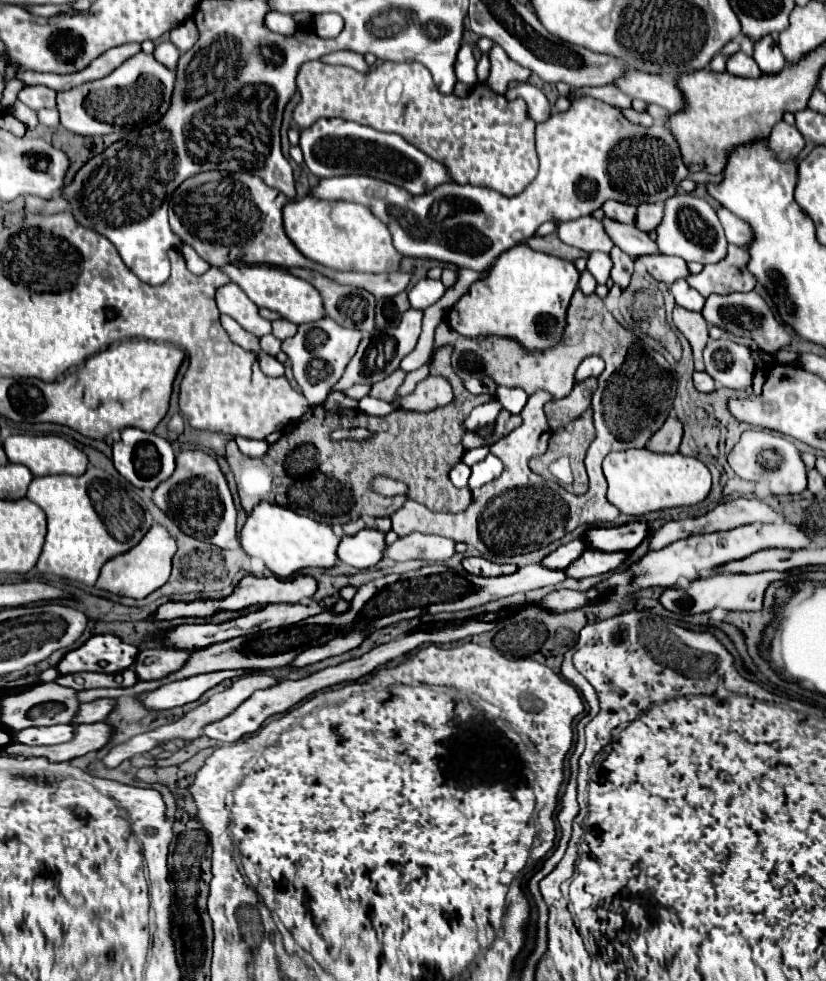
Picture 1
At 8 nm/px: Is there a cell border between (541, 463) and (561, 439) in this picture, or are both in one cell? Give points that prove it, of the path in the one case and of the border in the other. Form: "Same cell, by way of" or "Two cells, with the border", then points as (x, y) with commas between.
Same cell, by way of (555, 453)

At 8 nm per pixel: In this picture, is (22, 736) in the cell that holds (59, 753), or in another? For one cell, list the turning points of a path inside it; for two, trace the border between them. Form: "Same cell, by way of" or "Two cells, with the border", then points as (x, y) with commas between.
Two cells, with the border (14, 740), (18, 741), (19, 743), (27, 744), (30, 746), (63, 744), (64, 742), (69, 742), (74, 737), (75, 725)

